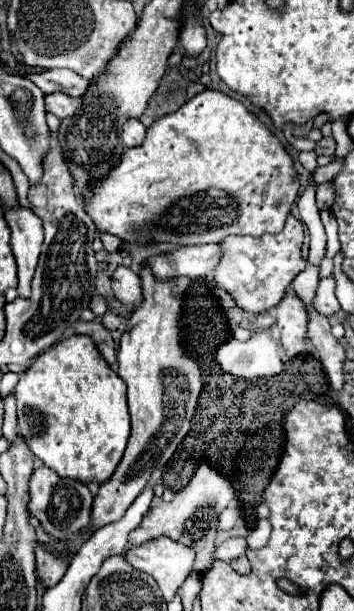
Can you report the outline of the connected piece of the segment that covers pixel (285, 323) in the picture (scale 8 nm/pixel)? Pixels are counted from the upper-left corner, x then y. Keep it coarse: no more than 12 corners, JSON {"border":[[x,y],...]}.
{"border":[[296,295],[276,307],[276,325],[288,357],[304,345],[306,311]]}

